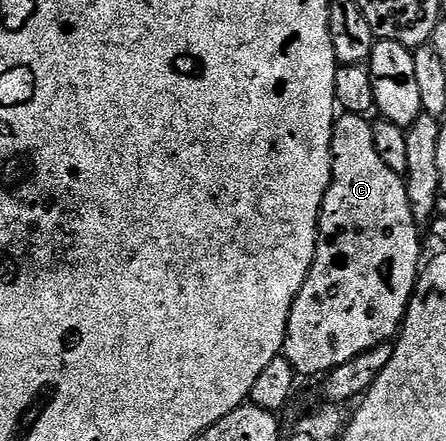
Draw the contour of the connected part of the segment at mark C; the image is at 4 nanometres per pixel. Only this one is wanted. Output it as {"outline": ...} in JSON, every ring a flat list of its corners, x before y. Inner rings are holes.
{"outline":[[341,113,332,129,332,183,329,184,326,196,322,200,320,226,316,230,316,255,312,261,310,272,292,305,282,351,283,357,288,358,292,367,296,369,297,375,317,374,317,376,323,376,329,374,334,368,354,360,354,356,362,356,364,352,383,342,392,342,399,335,400,328,404,324,404,314,408,311,408,302,416,290,416,280,422,269,420,234,422,234,421,227,417,226,410,210,410,199,407,196,405,179,398,172,394,172,394,168,388,167,382,160,382,156,378,156,378,151,374,149,372,122,363,114]]}

